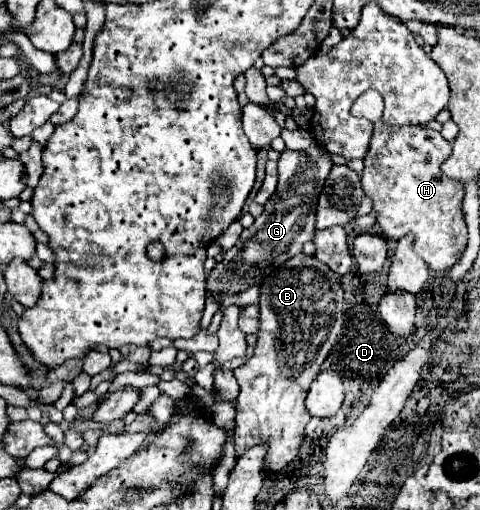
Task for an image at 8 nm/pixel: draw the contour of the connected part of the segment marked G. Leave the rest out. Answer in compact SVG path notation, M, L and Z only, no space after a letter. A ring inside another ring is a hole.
M284 150L278 160L278 188L276 194L266 202L264 214L254 220L254 224L242 232L238 244L224 254L224 260L206 278L206 290L210 296L218 298L220 312L224 306L246 308L256 304L260 298L260 286L264 276L274 268L302 252L302 244L312 240L316 224L316 198L324 186L324 180L332 168L328 154L310 158L304 152Z

